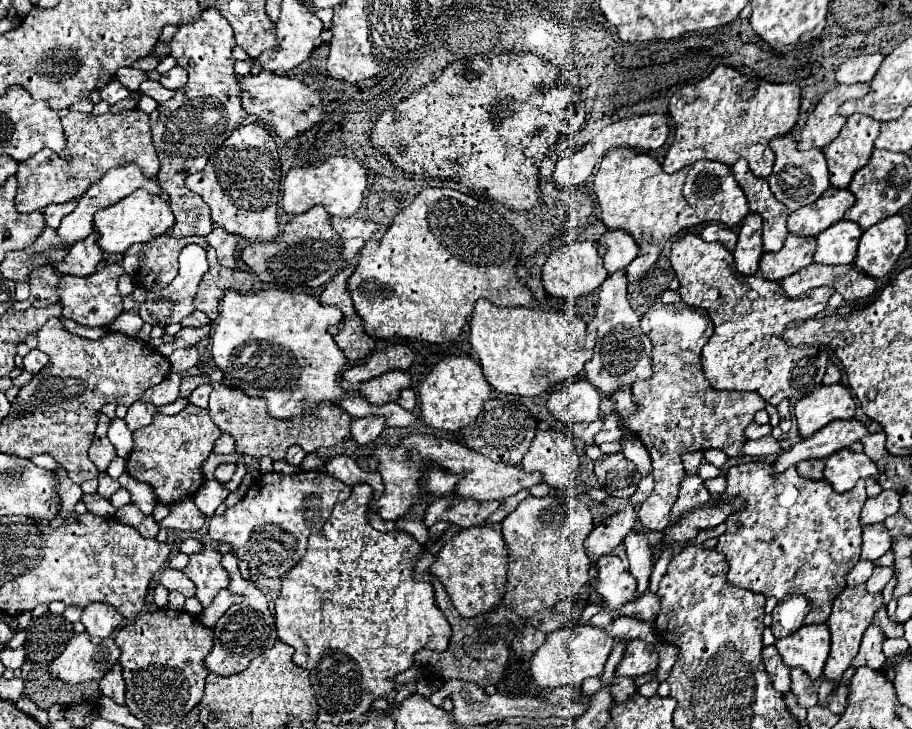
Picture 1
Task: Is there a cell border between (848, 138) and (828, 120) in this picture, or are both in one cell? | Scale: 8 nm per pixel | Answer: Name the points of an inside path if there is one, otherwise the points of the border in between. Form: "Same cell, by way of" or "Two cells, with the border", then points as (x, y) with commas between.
Two cells, with the border (823, 150), (823, 147), (826, 147), (833, 139), (837, 138), (842, 126), (847, 122), (847, 118)

